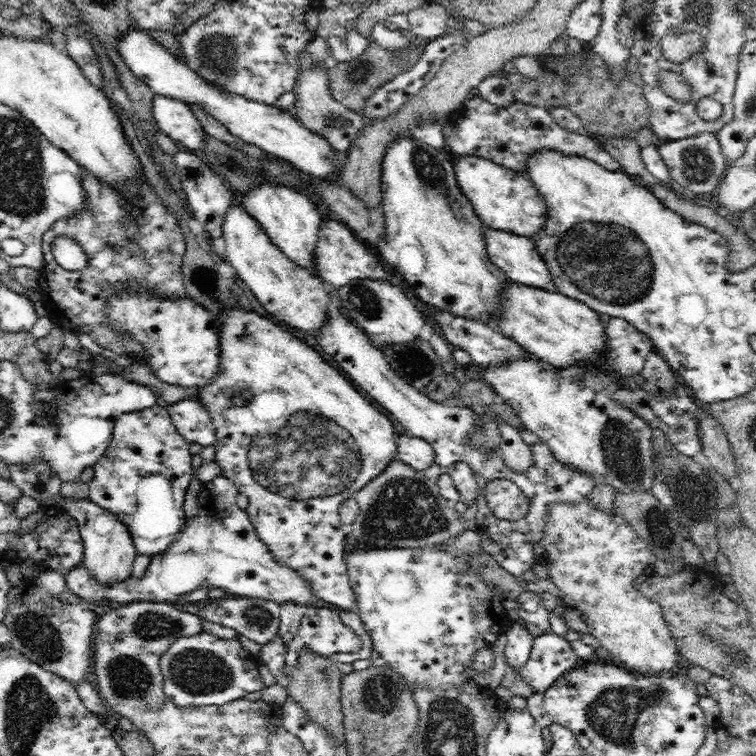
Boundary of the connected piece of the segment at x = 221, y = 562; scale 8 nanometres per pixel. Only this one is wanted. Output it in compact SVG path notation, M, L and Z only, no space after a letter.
M218 475L206 484L202 483L197 517L186 518L178 538L166 548L166 552L152 556L143 577L128 576L122 582L110 586L99 584L80 562L65 575L68 589L90 604L100 600L112 600L117 605L132 602L152 601L157 603L181 603L181 596L193 590L208 587L221 588L226 596L238 598L262 598L282 604L294 602L307 605L315 598L307 582L289 566L274 560L274 555L258 538L248 513L236 503L238 490L234 481Z

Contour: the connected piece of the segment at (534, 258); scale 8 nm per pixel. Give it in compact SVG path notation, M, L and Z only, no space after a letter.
M486 226L484 228L483 234L485 234L486 249L490 261L503 271L510 282L557 292L557 287L547 270L544 258L538 253L538 248L530 237L494 230Z

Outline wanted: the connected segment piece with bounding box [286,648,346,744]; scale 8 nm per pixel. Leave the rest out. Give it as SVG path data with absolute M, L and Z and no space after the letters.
M300 650L298 664L292 668L287 682L288 695L306 710L310 721L318 724L320 728L326 729L330 737L339 744L345 744L344 714L341 708L341 680L343 674L338 669L338 664L333 658L326 658L316 654L313 650Z

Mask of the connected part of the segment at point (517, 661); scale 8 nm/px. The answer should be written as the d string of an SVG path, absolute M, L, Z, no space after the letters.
M520 621L511 623L512 628L506 632L505 661L507 666L513 666L513 669L518 671L522 664L528 662L535 638Z

